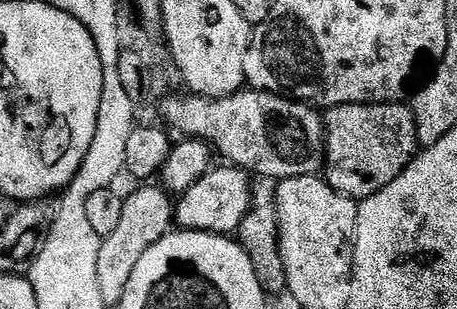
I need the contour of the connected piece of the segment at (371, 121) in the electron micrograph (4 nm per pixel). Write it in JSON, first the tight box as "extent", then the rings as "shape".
{"extent":[323,103,421,201],"shape":[[[351,103],[327,108],[324,115],[323,178],[338,193],[357,201],[386,189],[421,150],[411,106],[404,103]]]}

